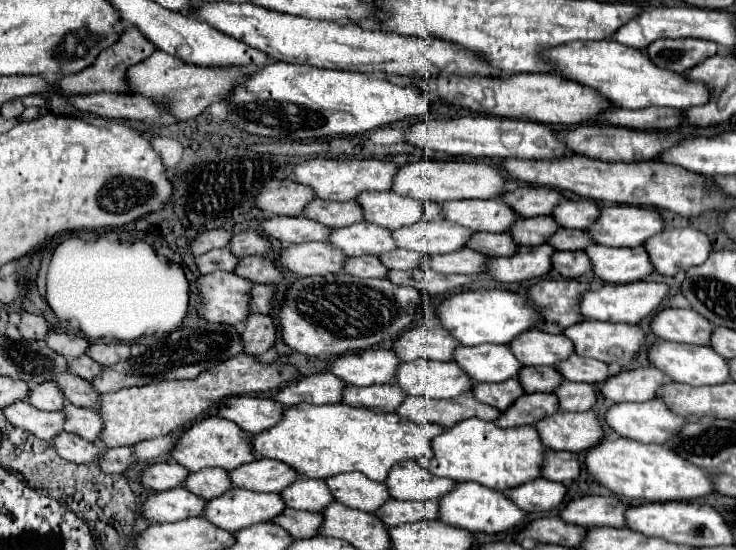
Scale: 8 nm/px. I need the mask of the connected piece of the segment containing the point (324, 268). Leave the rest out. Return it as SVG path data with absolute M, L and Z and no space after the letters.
M328 242L294 244L280 252L280 264L298 276L326 276L342 272L346 254L338 254Z

